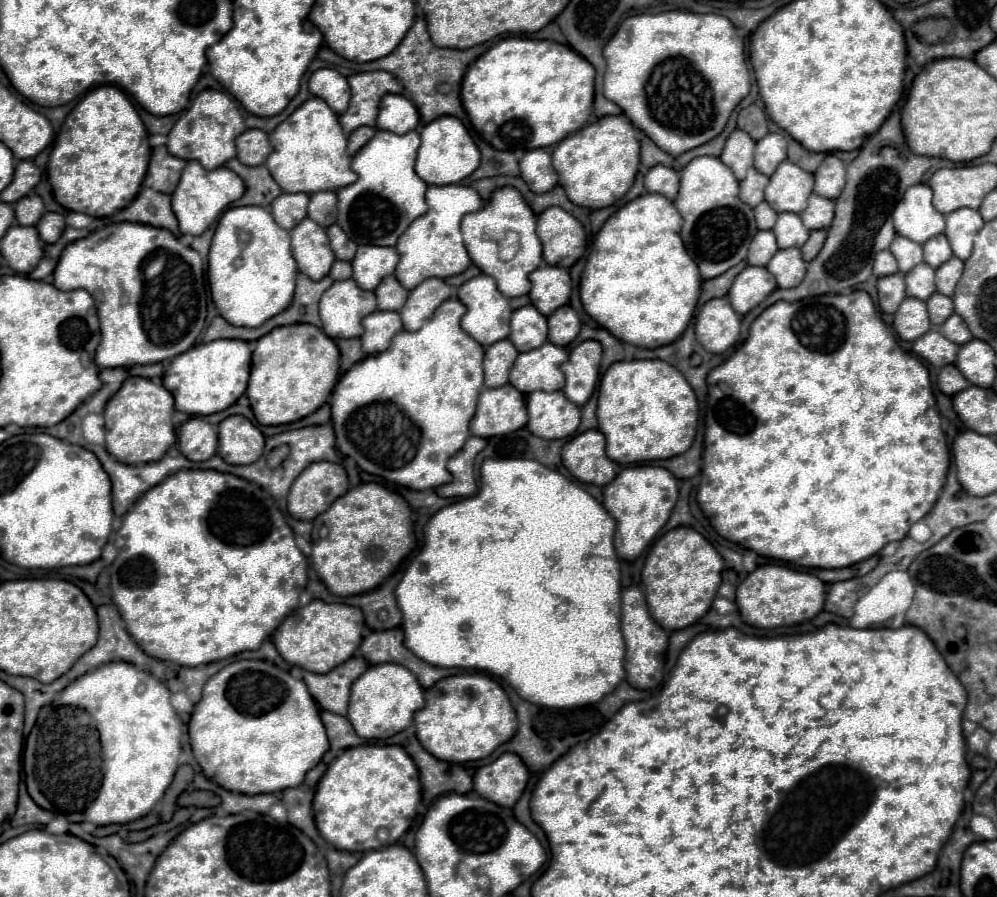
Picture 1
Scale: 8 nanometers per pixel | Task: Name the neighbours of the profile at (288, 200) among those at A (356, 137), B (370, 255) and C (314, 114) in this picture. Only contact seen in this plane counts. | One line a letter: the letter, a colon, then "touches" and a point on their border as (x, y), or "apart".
A: apart
B: apart
C: touches (296, 192)

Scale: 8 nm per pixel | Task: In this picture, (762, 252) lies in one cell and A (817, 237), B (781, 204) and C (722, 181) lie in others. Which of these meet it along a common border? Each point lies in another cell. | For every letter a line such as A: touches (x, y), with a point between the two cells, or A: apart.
A: apart
B: apart
C: touches (749, 244)

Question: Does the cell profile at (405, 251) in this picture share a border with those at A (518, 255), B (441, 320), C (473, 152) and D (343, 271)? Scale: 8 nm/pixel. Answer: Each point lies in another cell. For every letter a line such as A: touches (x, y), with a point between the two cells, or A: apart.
A: touches (461, 232)
B: apart
C: touches (447, 184)
D: apart

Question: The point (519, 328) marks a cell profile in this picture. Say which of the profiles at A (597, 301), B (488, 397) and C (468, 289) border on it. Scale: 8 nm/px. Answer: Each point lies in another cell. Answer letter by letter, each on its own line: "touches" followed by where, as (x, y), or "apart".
A: apart
B: apart
C: touches (509, 323)

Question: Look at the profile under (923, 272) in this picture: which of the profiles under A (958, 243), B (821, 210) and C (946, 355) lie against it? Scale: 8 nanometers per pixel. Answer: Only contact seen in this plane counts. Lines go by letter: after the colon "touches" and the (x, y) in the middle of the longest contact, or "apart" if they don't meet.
A: apart
B: apart
C: apart

